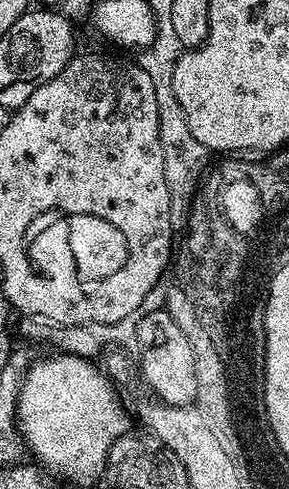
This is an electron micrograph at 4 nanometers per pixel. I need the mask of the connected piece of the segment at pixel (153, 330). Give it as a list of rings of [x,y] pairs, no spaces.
[[[166,309],[142,314],[137,322],[137,354],[141,357],[141,374],[156,397],[168,406],[192,406],[196,400],[197,373],[195,354],[187,340],[187,332]]]

